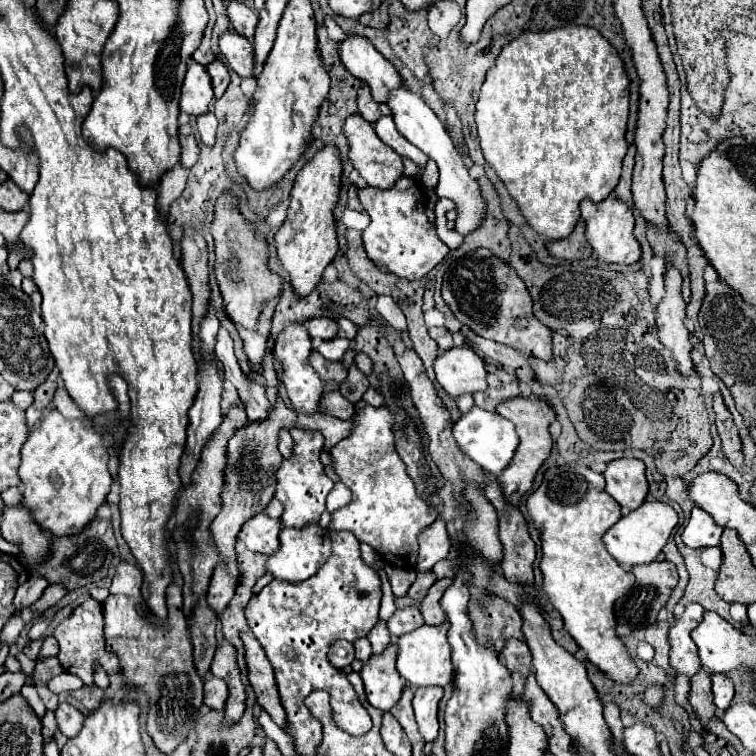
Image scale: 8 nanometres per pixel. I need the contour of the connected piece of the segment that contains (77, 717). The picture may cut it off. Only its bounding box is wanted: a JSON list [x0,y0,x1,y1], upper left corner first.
[56,702,84,738]

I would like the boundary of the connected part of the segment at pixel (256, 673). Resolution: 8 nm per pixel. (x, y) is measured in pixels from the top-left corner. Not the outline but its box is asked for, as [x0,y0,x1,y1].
[240,634,286,728]

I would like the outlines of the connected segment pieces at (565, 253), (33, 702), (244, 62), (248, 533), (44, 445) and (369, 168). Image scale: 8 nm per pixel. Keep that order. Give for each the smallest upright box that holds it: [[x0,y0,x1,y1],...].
[[546,220,592,260],[20,691,46,718],[218,30,254,76],[238,512,282,556],[18,408,112,536],[344,114,402,190]]

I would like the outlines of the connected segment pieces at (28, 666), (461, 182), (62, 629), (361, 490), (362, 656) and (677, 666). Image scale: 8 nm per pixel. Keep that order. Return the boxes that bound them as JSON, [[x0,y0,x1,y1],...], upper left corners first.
[[16,652,36,686],[386,88,484,236],[54,598,120,684],[330,404,436,570],[354,638,372,662],[668,604,704,678]]

